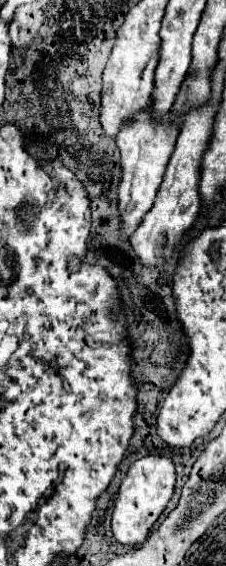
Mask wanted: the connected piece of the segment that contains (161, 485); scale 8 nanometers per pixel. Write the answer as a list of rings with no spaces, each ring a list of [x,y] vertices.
[[[160,454],[144,456],[130,466],[124,482],[120,484],[114,502],[114,512],[112,512],[112,532],[122,546],[136,548],[148,538],[150,528],[166,510],[174,494],[174,484],[176,484],[176,470],[174,470],[174,462],[168,456],[160,456]]]

